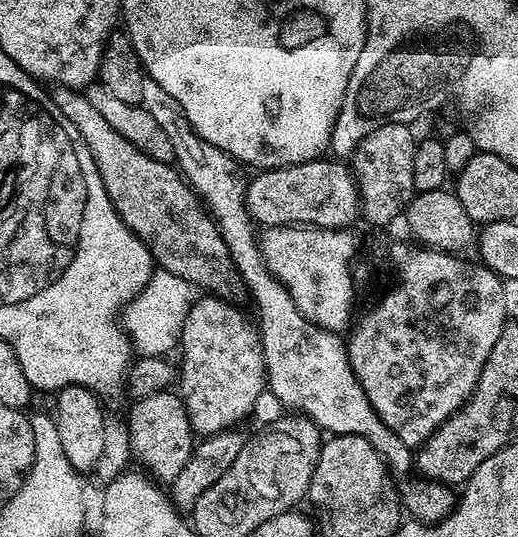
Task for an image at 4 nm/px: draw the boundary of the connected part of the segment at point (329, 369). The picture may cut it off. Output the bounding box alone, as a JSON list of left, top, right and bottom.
[140,75,414,479]

